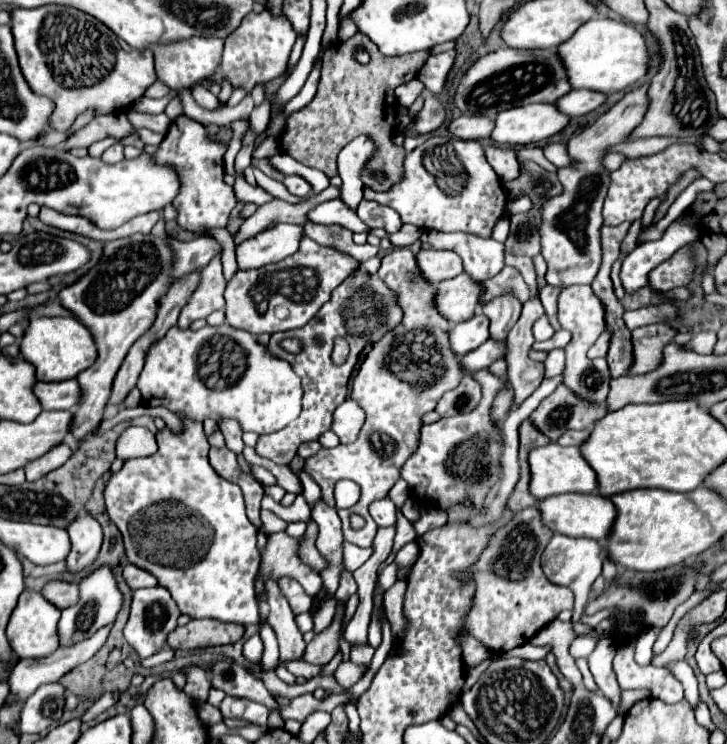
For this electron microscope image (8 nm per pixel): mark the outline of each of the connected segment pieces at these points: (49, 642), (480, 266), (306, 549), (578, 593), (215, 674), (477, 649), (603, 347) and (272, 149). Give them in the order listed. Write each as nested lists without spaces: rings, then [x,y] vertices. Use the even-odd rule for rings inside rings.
[[[24,590],[20,594],[16,610],[10,616],[6,636],[8,636],[8,642],[10,642],[10,646],[12,646],[12,650],[18,658],[46,658],[60,644],[60,638],[58,638],[58,608],[52,606],[50,602],[46,602],[40,596],[40,592]]]
[[[422,232],[420,242],[428,242],[434,248],[454,250],[464,260],[466,274],[472,276],[474,282],[484,282],[486,278],[496,276],[504,266],[504,244],[494,238],[476,238],[460,232]]]
[[[308,520],[308,530],[304,534],[304,542],[302,542],[302,552],[300,556],[314,566],[314,570],[320,572],[320,566],[324,566],[324,562],[320,562],[320,554],[316,554],[316,546],[312,546],[312,538],[316,538],[316,522]]]
[[[554,534],[552,540],[548,542],[548,546],[542,552],[542,566],[544,566],[544,574],[560,586],[568,586],[576,598],[580,598],[580,602],[576,602],[574,610],[572,610],[572,628],[576,632],[576,636],[588,634],[592,628],[584,622],[580,622],[584,608],[590,600],[590,586],[592,582],[602,574],[602,558],[600,558],[602,546],[600,542],[592,540],[592,538],[570,538],[564,534]]]
[[[224,660],[214,664],[212,668],[212,686],[218,690],[224,690],[228,696],[248,698],[258,704],[264,704],[270,710],[268,728],[284,728],[284,718],[280,716],[280,706],[274,700],[274,696],[266,690],[264,682],[256,676],[252,676],[246,668],[240,668],[232,660]]]
[[[461,634],[458,636],[458,642],[462,646],[463,658],[466,665],[474,667],[486,660],[491,651],[481,642],[470,635]]]
[[[606,330],[606,332],[596,340],[596,344],[590,348],[588,356],[590,356],[590,358],[602,358],[602,356],[606,356],[606,352],[608,352],[608,348],[610,348],[610,338],[612,338],[612,334]]]
[[[268,136],[260,146],[258,146],[258,150],[254,152],[254,158],[266,158],[266,156],[274,156],[280,148],[278,148],[278,142],[276,142],[278,138],[274,138],[274,136]]]

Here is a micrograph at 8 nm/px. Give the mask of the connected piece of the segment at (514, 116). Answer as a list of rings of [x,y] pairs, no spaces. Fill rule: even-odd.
[[[528,104],[504,110],[496,116],[490,140],[496,144],[528,146],[558,134],[570,120],[554,104]]]

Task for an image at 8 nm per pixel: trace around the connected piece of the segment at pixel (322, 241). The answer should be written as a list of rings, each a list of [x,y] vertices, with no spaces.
[[[307,222],[304,225],[304,232],[318,244],[352,254],[352,256],[360,258],[360,262],[366,262],[368,258],[380,254],[380,248],[374,248],[370,244],[355,244],[352,239],[353,233],[335,224],[319,225]]]

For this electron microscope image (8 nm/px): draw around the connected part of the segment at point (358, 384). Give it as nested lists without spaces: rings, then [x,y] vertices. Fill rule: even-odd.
[[[394,248],[382,258],[378,276],[384,278],[386,286],[396,294],[396,304],[402,308],[404,318],[396,328],[372,344],[354,376],[350,398],[364,410],[366,422],[354,444],[322,448],[304,460],[304,472],[310,474],[312,480],[322,488],[322,498],[330,506],[336,506],[334,484],[340,478],[350,478],[360,484],[360,502],[348,510],[338,510],[338,516],[342,520],[344,540],[362,548],[372,544],[372,538],[378,530],[376,522],[368,514],[368,504],[384,498],[400,478],[400,466],[418,446],[422,414],[434,410],[440,394],[456,388],[464,376],[460,374],[458,356],[448,350],[448,330],[452,324],[444,322],[440,314],[434,314],[436,310],[432,310],[430,304],[434,286],[428,286],[420,278],[414,252],[410,248]],[[350,514],[360,514],[366,520],[366,526],[354,530],[348,522]]]

